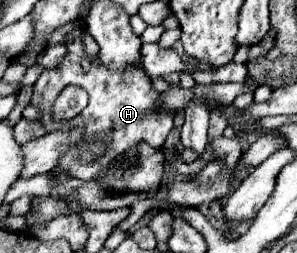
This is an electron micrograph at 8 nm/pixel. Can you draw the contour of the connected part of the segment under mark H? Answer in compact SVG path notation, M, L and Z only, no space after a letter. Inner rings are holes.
M76 24L76 28L72 30L72 36L68 36L68 56L64 58L64 62L56 68L45 69L42 76L38 78L38 82L34 84L34 92L32 92L32 106L38 108L40 112L40 122L44 124L46 132L56 132L56 130L72 130L76 126L82 126L90 136L98 136L104 138L108 144L112 144L112 150L104 156L98 158L94 164L88 164L86 170L82 168L74 168L76 156L64 156L58 160L56 168L66 172L72 178L80 180L98 180L100 176L106 174L110 162L126 152L128 148L134 148L138 142L146 142L152 148L162 148L168 132L174 126L174 112L166 112L160 108L160 92L156 92L150 84L150 78L146 76L144 70L134 70L134 72L112 72L104 66L94 64L90 58L86 58L84 54L84 44L82 44L82 24ZM68 84L76 84L82 86L84 90L88 90L90 94L90 104L84 108L82 114L78 114L72 120L64 120L64 122L54 122L50 116L52 104L56 100L56 96L60 94L62 88L66 88Z

